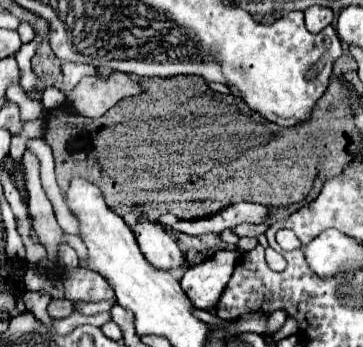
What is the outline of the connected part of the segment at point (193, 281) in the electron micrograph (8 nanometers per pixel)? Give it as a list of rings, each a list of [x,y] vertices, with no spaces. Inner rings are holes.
[[[226,250],[216,252],[216,256],[200,264],[192,264],[180,280],[182,290],[190,298],[192,306],[206,312],[214,312],[234,274],[236,264],[238,254]]]

